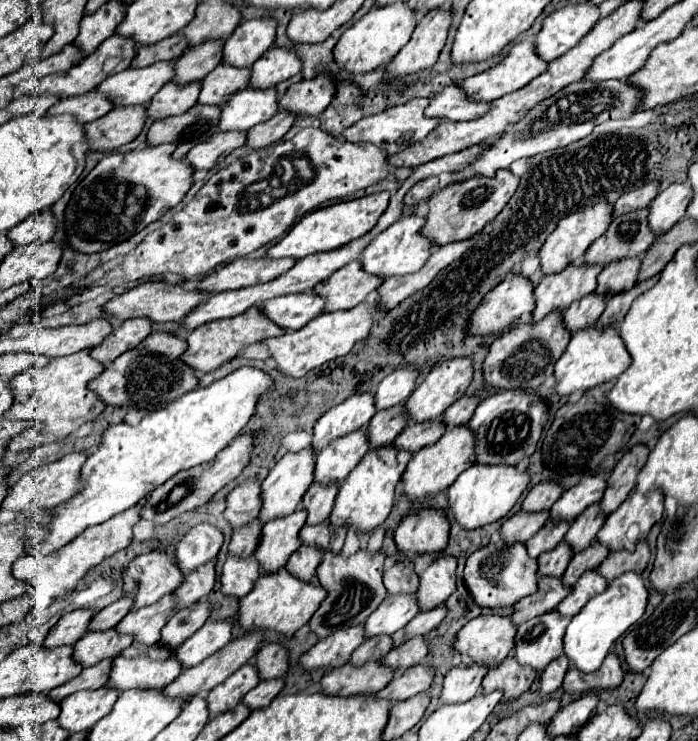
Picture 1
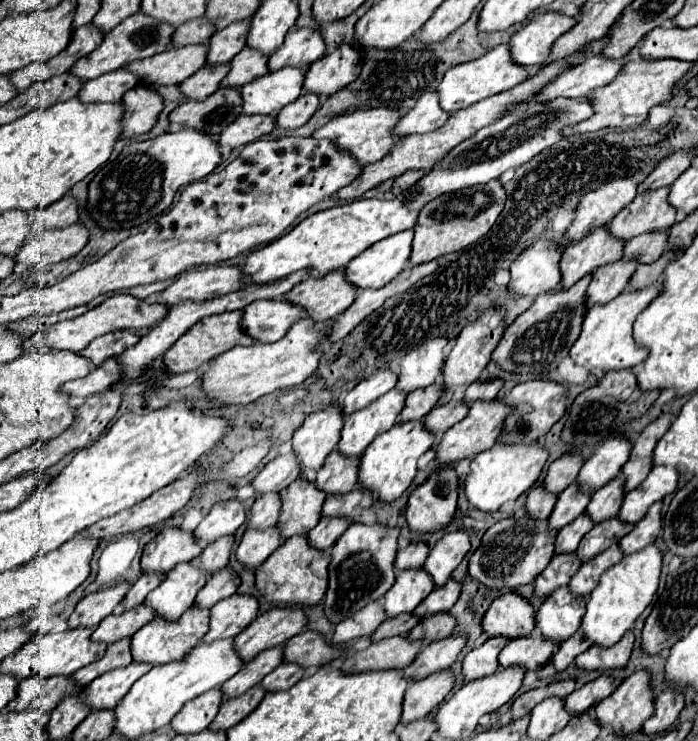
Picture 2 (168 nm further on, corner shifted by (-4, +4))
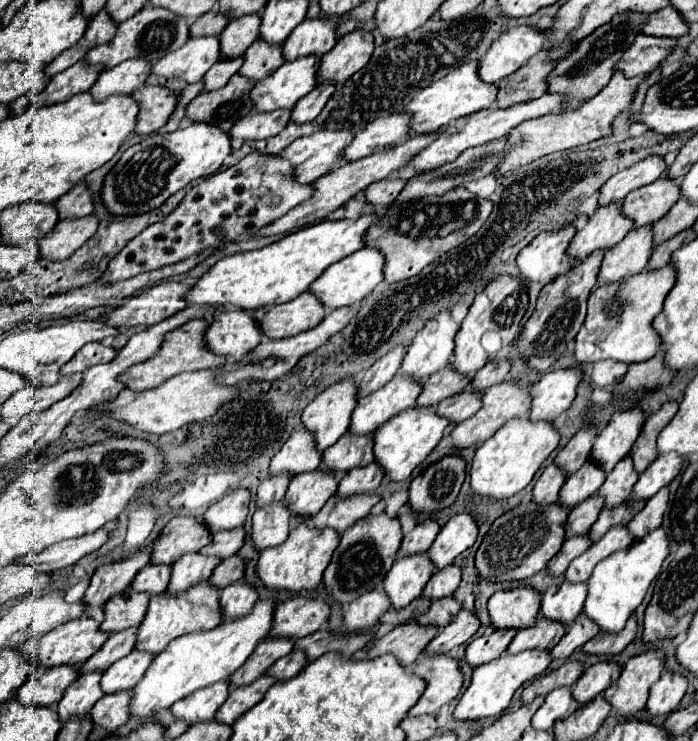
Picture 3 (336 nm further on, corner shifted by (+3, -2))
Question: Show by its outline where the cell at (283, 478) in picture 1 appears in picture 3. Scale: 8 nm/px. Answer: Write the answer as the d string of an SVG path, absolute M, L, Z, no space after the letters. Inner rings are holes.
M343 379L311 401L303 411L303 427L313 435L315 447L325 451L349 427L351 411L355 409L357 383L353 379Z

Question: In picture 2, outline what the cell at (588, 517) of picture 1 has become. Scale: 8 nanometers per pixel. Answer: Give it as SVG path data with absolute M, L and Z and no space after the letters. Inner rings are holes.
M618 475L592 495L592 501L588 503L586 511L590 517L594 517L592 519L594 523L602 523L618 515L622 501L624 501L624 477Z

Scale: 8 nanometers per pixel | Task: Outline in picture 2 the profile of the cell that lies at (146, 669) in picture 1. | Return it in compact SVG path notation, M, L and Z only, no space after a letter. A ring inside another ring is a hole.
M190 607L178 621L162 621L162 617L154 617L150 623L146 623L142 629L138 629L132 637L132 657L134 661L140 663L150 663L150 665L162 665L168 661L178 661L182 659L194 645L202 641L206 635L210 623L210 611L200 609L200 607Z

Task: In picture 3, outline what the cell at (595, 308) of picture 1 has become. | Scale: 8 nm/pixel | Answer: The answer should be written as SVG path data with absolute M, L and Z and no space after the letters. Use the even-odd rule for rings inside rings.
M639 227L629 231L627 239L623 239L619 247L605 251L597 283L609 285L641 273L647 267L651 255L651 241L651 227Z

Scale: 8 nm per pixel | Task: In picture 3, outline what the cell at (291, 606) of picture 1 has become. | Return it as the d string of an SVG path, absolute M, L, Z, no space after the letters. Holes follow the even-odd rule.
M305 523L289 531L289 537L279 547L269 547L267 551L261 551L259 563L257 563L257 577L263 581L263 585L271 591L315 591L321 583L323 571L327 569L331 555L339 543L339 535L333 529L309 529Z

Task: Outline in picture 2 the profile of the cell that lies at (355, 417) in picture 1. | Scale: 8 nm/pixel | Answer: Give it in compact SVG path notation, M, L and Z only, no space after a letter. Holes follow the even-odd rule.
M376 369L368 379L360 381L342 401L344 413L350 415L362 407L366 407L368 403L372 403L374 399L378 399L380 395L384 395L386 391L390 391L394 387L394 381L398 381L398 375L392 369Z

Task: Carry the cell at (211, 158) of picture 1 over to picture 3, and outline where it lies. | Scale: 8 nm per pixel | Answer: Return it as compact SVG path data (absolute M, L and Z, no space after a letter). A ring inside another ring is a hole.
M273 111L273 113L249 113L243 119L235 121L229 131L231 139L241 141L259 141L277 135L289 123L289 111Z

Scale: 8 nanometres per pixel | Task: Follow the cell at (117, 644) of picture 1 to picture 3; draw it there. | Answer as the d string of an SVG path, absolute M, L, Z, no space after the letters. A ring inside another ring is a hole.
M127 591L115 599L109 599L107 607L103 607L105 621L101 623L99 629L105 633L119 633L123 629L137 627L145 619L147 607L149 607L147 593L131 595Z

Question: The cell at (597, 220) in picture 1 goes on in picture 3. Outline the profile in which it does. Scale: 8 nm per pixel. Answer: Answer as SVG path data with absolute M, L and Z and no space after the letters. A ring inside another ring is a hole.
M647 157L633 167L613 175L601 189L599 189L599 205L621 203L633 189L649 185L665 175L665 161L661 157Z

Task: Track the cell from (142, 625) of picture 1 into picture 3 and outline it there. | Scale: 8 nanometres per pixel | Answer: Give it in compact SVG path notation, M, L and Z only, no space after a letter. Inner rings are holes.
M199 553L183 555L183 559L179 559L171 565L171 581L169 581L167 591L173 595L189 591L191 587L209 579L211 571L217 565L219 565L219 561L215 557L207 557L207 555L199 555Z

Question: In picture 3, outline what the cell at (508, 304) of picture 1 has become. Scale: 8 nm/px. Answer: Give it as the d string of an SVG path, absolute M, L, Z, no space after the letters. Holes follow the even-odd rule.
M573 227L537 235L531 245L521 249L517 255L521 277L529 283L549 285L555 277L567 273L571 269L571 263L567 263L567 245L571 243L573 235Z

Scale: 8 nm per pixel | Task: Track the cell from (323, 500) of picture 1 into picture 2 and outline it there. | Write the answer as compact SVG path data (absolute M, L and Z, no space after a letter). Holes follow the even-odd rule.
M336 449L326 457L322 471L318 471L316 485L328 495L348 493L358 483L358 461L360 457L342 457Z

